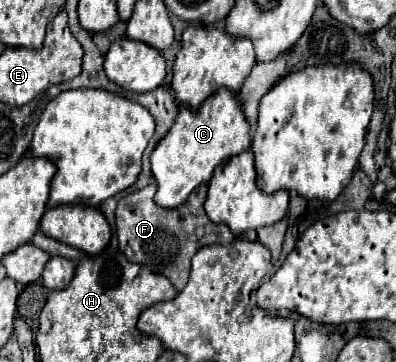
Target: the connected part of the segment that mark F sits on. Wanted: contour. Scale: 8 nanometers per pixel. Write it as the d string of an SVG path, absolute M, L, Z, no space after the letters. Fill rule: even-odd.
M153 184L125 196L115 210L119 250L127 256L127 260L139 262L141 266L155 270L157 274L171 278L173 286L181 292L189 280L191 256L201 246L229 244L231 240L235 240L233 232L225 224L213 224L207 218L203 210L205 194L207 194L207 184L201 184L191 192L189 200L177 208L157 206L153 202Z

